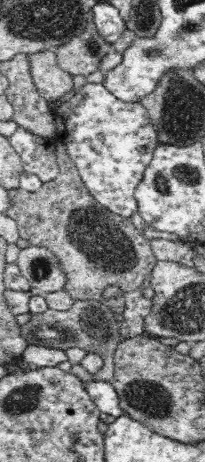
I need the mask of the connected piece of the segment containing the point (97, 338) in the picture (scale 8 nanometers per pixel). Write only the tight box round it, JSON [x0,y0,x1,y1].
[21,300,121,381]

